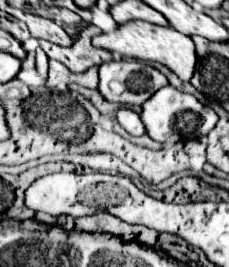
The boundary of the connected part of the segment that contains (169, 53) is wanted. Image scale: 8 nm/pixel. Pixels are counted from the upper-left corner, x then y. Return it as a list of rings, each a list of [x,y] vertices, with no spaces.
[[[132,21],[132,23],[124,23],[118,25],[114,31],[110,33],[100,33],[92,39],[92,45],[108,49],[108,51],[116,51],[122,57],[132,57],[132,59],[142,59],[142,61],[158,61],[162,65],[166,65],[170,71],[174,71],[182,81],[188,81],[194,73],[194,65],[196,65],[196,51],[194,51],[194,43],[188,35],[172,29],[172,27],[160,27],[160,25],[152,25],[146,21]]]

